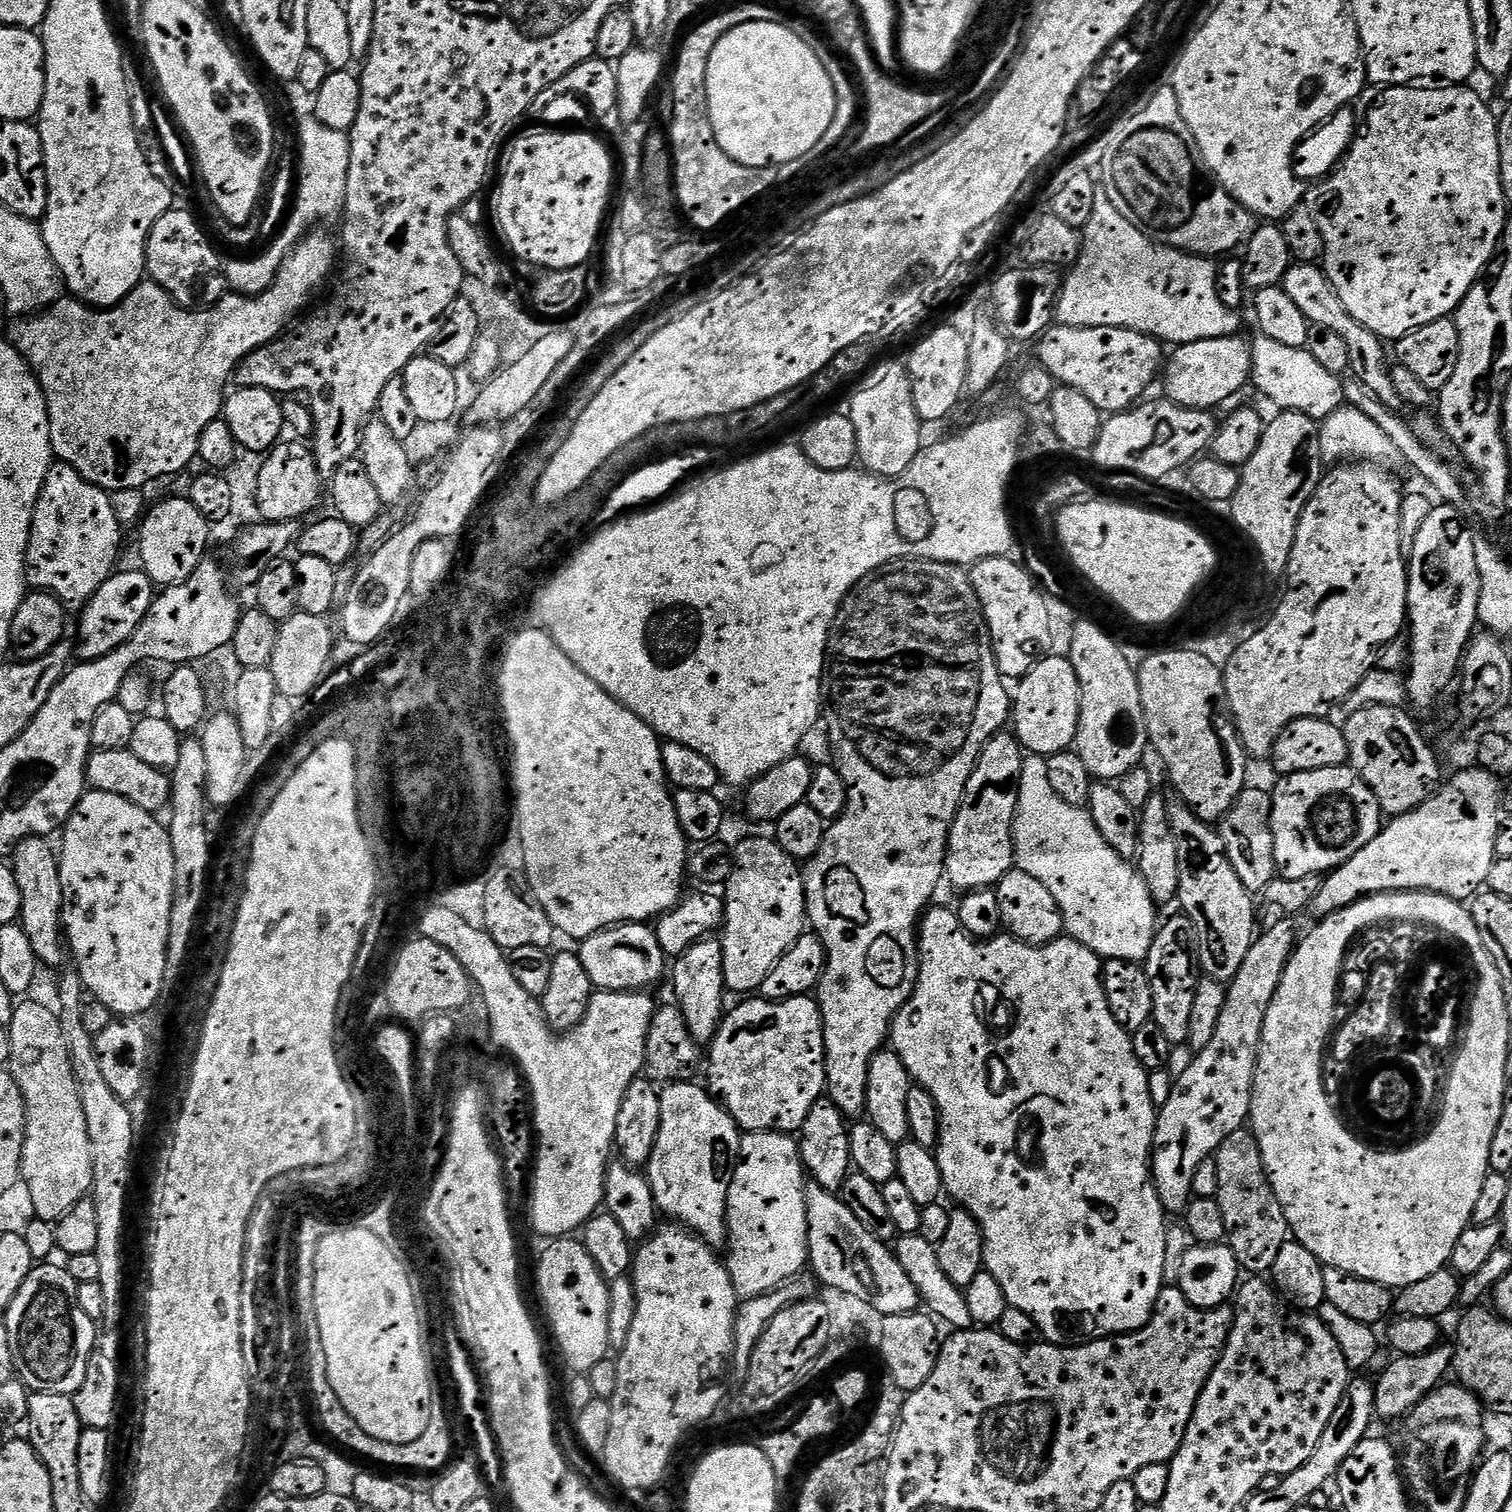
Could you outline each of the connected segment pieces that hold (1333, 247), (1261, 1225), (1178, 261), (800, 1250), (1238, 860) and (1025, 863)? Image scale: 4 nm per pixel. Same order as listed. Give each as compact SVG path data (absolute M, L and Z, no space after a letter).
M1384 86L1379 89L1380 92L1368 104L1364 116L1362 112L1362 123L1358 128L1358 135L1352 142L1351 147L1347 151L1347 155L1340 161L1338 167L1319 185L1320 193L1314 199L1314 207L1316 209L1316 217L1318 218L1318 227L1322 230L1322 242L1324 243L1324 255L1322 257L1322 267L1324 273L1330 278L1330 282L1334 286L1334 290L1338 290L1338 298L1342 298L1342 303L1346 305L1346 310L1350 310L1350 314L1354 314L1354 318L1358 318L1358 322L1362 322L1362 326L1366 326L1366 330L1374 330L1374 334L1378 334L1380 339L1385 342L1395 342L1401 340L1406 334L1410 334L1414 330L1418 330L1422 326L1426 326L1430 322L1434 322L1443 316L1452 316L1456 308L1466 298L1466 294L1481 279L1484 269L1488 263L1492 261L1492 256L1496 253L1496 249L1500 246L1500 236L1504 233L1504 225L1509 223L1508 208L1510 201L1504 197L1504 187L1502 186L1502 174L1500 173L1500 147L1498 146L1498 138L1500 130L1498 127L1497 117L1492 117L1492 112L1488 109L1488 104L1476 92L1471 92L1468 86Z
M1251 1131L1230 1134L1214 1153L1218 1166L1218 1190L1214 1199L1222 1206L1226 1222L1226 1243L1241 1269L1248 1274L1271 1273L1282 1246L1288 1243L1290 1233L1286 1214L1268 1181L1262 1154Z
M1097 191L1094 214L1090 214L1090 222L1082 229L1080 256L1067 273L1068 278L1066 276L1062 282L1055 319L1075 328L1118 326L1126 330L1138 330L1168 346L1237 335L1241 331L1240 316L1224 305L1220 288L1216 285L1216 268L1212 264L1215 263L1209 257L1179 252L1177 248L1151 240L1145 232L1138 230L1138 226L1134 226L1134 222L1118 214L1107 192Z
M749 1132L741 1135L740 1158L728 1191L728 1273L734 1282L737 1299L749 1300L771 1292L797 1277L808 1264L808 1198L806 1173L800 1161L800 1145L795 1135L787 1132Z
M1245 787L1235 807L1222 821L1226 854L1234 866L1234 874L1242 878L1242 886L1246 886L1246 890L1253 894L1264 894L1272 880L1278 876L1272 833L1272 797L1273 793L1264 788Z
M1029 755L1022 766L1014 843L1015 867L1030 874L1030 878L1038 878L1038 882L1042 882L1042 886L1046 886L1046 890L1054 894L1054 902L1058 902L1060 912L1064 916L1064 932L1071 939L1077 940L1105 961L1143 962L1148 959L1148 951L1154 942L1158 927L1158 905L1152 900L1139 867L1131 859L1120 856L1106 842L1106 838L1098 834L1098 826L1094 826L1094 818L1087 807L1075 808L1058 798L1054 786L1050 786L1048 762L1043 756Z

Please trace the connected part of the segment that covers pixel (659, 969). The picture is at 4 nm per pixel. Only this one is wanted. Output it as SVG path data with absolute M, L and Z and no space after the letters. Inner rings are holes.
M629 922L617 924L596 932L579 945L578 955L586 974L590 974L593 989L602 992L639 992L648 990L666 976L666 957L658 946L655 931L647 923Z

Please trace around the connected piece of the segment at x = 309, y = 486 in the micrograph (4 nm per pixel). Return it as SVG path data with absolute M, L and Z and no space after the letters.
M281 442L263 457L264 465L260 468L260 473L256 476L256 508L261 512L265 521L274 524L283 524L285 522L303 521L303 516L308 516L320 504L320 495L325 495L326 484L322 479L318 466L316 465L316 457L313 449L308 448L307 443L292 442L296 444L287 444Z

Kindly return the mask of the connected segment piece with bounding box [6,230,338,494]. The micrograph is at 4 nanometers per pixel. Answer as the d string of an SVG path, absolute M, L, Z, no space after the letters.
M313 231L310 235L307 235L294 248L281 266L276 280L260 296L226 294L211 308L193 310L180 307L176 301L170 298L170 294L166 294L166 290L162 290L162 286L158 286L148 278L140 283L115 308L97 310L85 304L83 300L61 298L39 314L17 319L13 323L16 325L9 332L6 332L6 336L7 339L12 341L13 346L20 351L25 362L31 366L32 372L36 376L36 381L42 386L42 394L46 398L48 417L50 418L50 442L52 443L53 457L61 464L70 465L83 480L88 480L91 484L97 484L98 487L109 494L118 490L130 490L131 488L147 489L148 484L162 479L163 476L176 476L191 460L195 461L197 459L198 442L202 438L202 430L206 430L206 426L210 426L210 422L221 419L226 399L226 389L229 387L229 385L227 386L228 380L230 384L236 365L241 364L254 349L266 346L271 340L277 340L278 337L284 335L289 325L305 311L303 308L307 306L308 299L312 296L312 291L331 274L332 267L336 264L336 248L338 252L338 244L337 241L335 244L326 233L318 231Z

